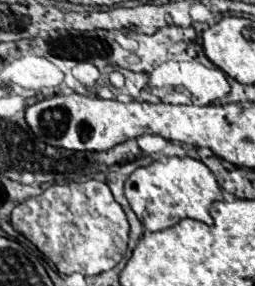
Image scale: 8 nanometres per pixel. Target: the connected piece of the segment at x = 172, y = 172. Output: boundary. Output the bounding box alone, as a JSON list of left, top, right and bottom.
[125,157,223,231]

